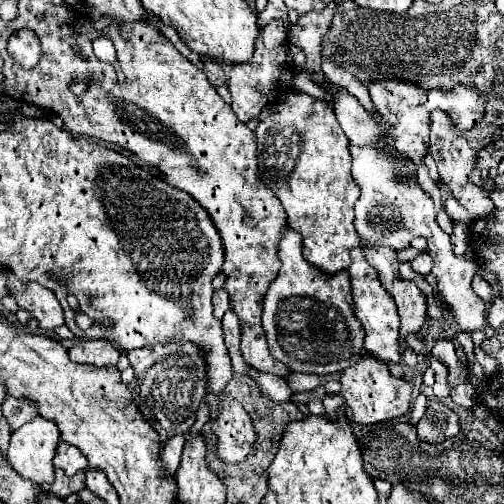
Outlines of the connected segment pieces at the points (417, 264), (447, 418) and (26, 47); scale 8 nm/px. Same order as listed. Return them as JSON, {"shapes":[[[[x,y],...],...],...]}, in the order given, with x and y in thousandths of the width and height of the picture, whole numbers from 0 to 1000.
{"shapes":[[[[831,502],[819,518],[815,518],[815,530],[823,542],[831,546],[851,546],[855,530],[859,530],[859,518],[855,518],[855,506],[851,502]]],[[[855,792],[839,831],[827,839],[827,859],[839,875],[883,875],[915,855],[907,819],[875,792]]],[[[58,58],[22,69],[14,85],[14,101],[46,137],[65,137],[81,121],[77,73]]]]}

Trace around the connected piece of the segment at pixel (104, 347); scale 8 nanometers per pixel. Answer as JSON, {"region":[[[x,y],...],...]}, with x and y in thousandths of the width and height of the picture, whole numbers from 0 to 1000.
{"region":[[[177,673],[145,685],[137,692],[137,704],[153,720],[181,720],[188,728],[204,728],[204,724],[228,724],[240,696],[212,673]]]}

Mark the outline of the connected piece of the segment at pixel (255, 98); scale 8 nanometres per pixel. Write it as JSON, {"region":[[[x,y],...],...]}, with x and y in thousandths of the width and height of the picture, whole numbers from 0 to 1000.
{"region":[[[546,38],[546,42],[534,42],[510,81],[506,81],[506,105],[494,121],[486,121],[482,129],[466,129],[458,141],[454,141],[454,181],[458,181],[458,192],[462,192],[462,220],[470,228],[474,240],[494,240],[502,232],[514,232],[518,216],[546,200],[546,192],[554,188],[554,181],[573,181],[573,169],[569,161],[577,157],[577,145],[581,137],[573,133],[573,113],[569,113],[569,58],[562,50],[562,42]]]}

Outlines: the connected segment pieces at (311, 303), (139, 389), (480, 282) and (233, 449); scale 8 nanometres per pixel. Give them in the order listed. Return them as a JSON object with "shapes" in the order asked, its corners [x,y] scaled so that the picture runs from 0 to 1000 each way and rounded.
{"shapes":[[[[577,446],[562,454],[562,470],[554,474],[550,490],[558,534],[522,597],[522,657],[534,681],[534,696],[550,716],[565,720],[573,732],[589,740],[625,740],[633,748],[645,748],[681,736],[716,712],[724,653],[696,613],[696,562],[688,538],[649,546],[613,518],[605,518],[597,502],[597,474],[597,462],[589,462]]],[[[379,677],[363,685],[308,681],[304,692],[280,688],[256,696],[256,716],[268,732],[268,752],[256,760],[256,772],[268,780],[280,819],[304,835],[304,851],[323,859],[323,875],[347,859],[367,863],[387,839],[391,808],[403,796],[411,772],[411,720],[403,692]]],[[[946,544],[938,552],[937,569],[942,581],[946,581],[964,601],[972,603],[982,591],[972,565]]],[[[442,788],[435,808],[438,819],[431,835],[423,835],[423,859],[435,867],[431,903],[446,919],[474,919],[498,899],[506,883],[498,827],[474,800],[458,796],[458,788]]]]}

